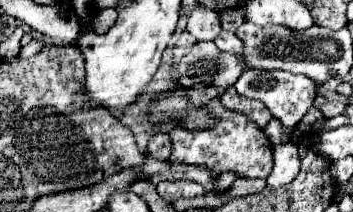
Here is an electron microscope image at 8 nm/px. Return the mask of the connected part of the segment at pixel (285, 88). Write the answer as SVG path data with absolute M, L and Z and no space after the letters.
M246 69L234 87L240 95L262 101L270 109L270 113L282 123L284 137L280 143L288 143L290 133L294 131L294 127L300 123L300 119L306 115L306 111L312 107L312 103L316 99L316 83L312 79L306 79L306 75L294 75L288 71Z

